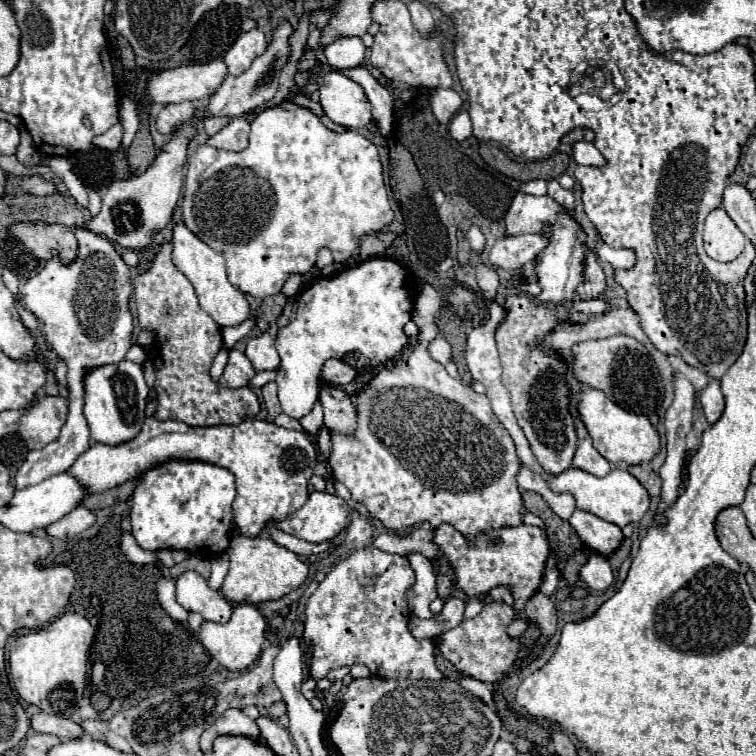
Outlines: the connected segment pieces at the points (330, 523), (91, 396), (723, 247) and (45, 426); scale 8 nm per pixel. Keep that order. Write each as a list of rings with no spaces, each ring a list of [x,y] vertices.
[[[313,492],[303,508],[293,512],[283,522],[269,524],[267,530],[277,526],[287,534],[313,544],[321,544],[345,530],[349,526],[349,518],[351,510],[343,498],[329,492]]]
[[[123,360],[115,366],[93,368],[85,376],[85,418],[89,422],[91,438],[99,444],[119,446],[133,440],[145,420],[145,404],[149,398],[149,388],[143,378],[143,368]]]
[[[715,208],[705,218],[703,242],[705,242],[705,252],[713,260],[731,262],[743,252],[747,238],[723,208]]]
[[[43,396],[37,404],[33,404],[25,416],[21,418],[21,426],[19,426],[19,434],[21,438],[25,440],[27,448],[29,450],[35,450],[35,448],[43,448],[47,446],[49,442],[57,440],[59,438],[59,430],[61,426],[65,424],[65,418],[67,418],[67,400],[63,396]]]

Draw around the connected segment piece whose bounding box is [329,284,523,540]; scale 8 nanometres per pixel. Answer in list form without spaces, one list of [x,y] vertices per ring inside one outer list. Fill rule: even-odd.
[[[431,284],[423,286],[413,308],[413,322],[419,328],[415,342],[399,354],[397,362],[389,362],[389,368],[379,370],[373,380],[357,392],[357,434],[331,434],[333,452],[329,456],[329,464],[335,480],[349,488],[351,498],[363,504],[369,514],[381,520],[387,528],[401,530],[423,522],[429,522],[433,528],[451,524],[465,538],[475,540],[487,530],[523,524],[523,498],[515,484],[521,464],[515,452],[515,442],[493,414],[489,398],[485,394],[477,394],[459,378],[451,378],[427,352],[429,342],[439,332],[435,316],[441,308],[441,300],[443,296],[439,290]]]

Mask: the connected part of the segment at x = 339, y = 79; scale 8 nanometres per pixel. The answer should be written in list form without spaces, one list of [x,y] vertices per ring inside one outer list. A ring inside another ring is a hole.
[[[327,70],[323,74],[323,84],[319,86],[319,102],[325,114],[349,130],[359,130],[371,122],[371,104],[359,84],[343,76],[337,70]]]

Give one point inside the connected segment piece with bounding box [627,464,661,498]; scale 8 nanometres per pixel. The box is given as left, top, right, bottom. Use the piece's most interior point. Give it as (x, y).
(643, 473)

